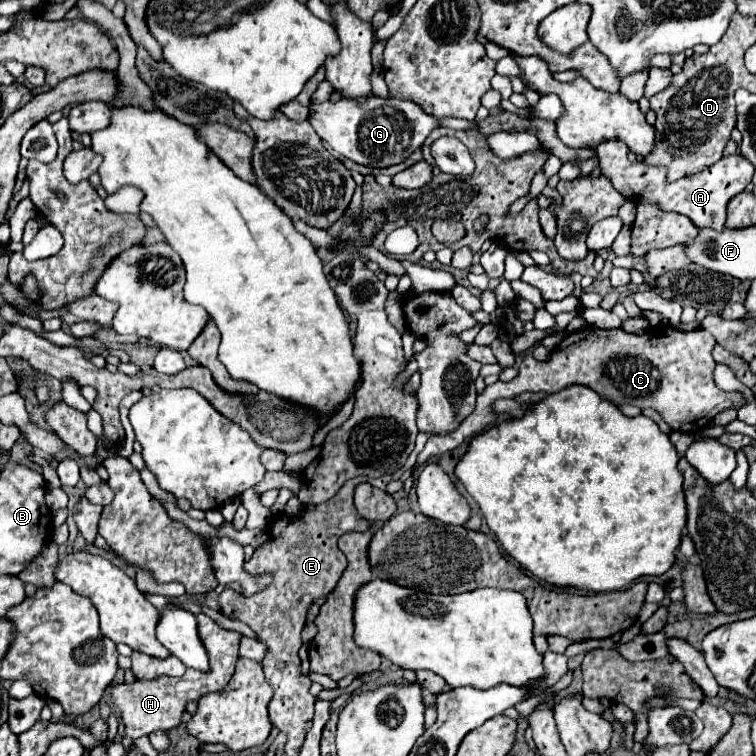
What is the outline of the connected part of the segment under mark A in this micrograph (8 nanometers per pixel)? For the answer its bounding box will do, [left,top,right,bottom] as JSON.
[596,140,754,230]

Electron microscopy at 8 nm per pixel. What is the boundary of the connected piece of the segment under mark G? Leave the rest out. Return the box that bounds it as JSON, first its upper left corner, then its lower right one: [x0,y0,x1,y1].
[310,98,438,168]

